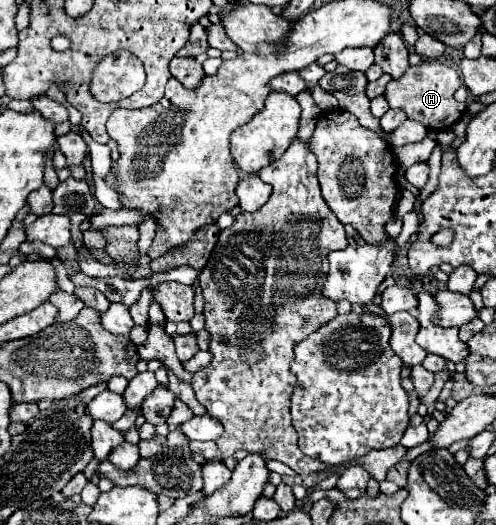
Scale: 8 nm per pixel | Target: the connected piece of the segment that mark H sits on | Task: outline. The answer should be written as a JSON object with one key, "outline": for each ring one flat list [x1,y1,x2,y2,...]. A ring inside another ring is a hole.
{"outline":[[423,61,417,67,409,67,401,79,389,81,385,99,389,101,391,109,405,111,407,119,419,121,427,129,443,131,443,129,451,129,467,111,467,105,457,103,453,97,453,93,459,87,461,87,461,79,455,69,451,69,449,65,445,65,441,61]]}

